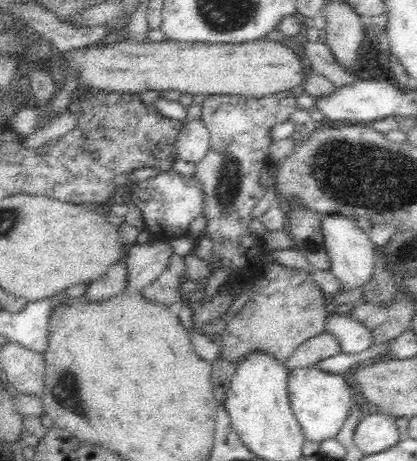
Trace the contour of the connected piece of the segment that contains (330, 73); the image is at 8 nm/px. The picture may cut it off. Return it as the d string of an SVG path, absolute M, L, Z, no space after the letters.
M305 41L304 54L305 62L311 66L311 70L330 80L336 87L352 86L358 82L356 74L337 63L326 43Z

